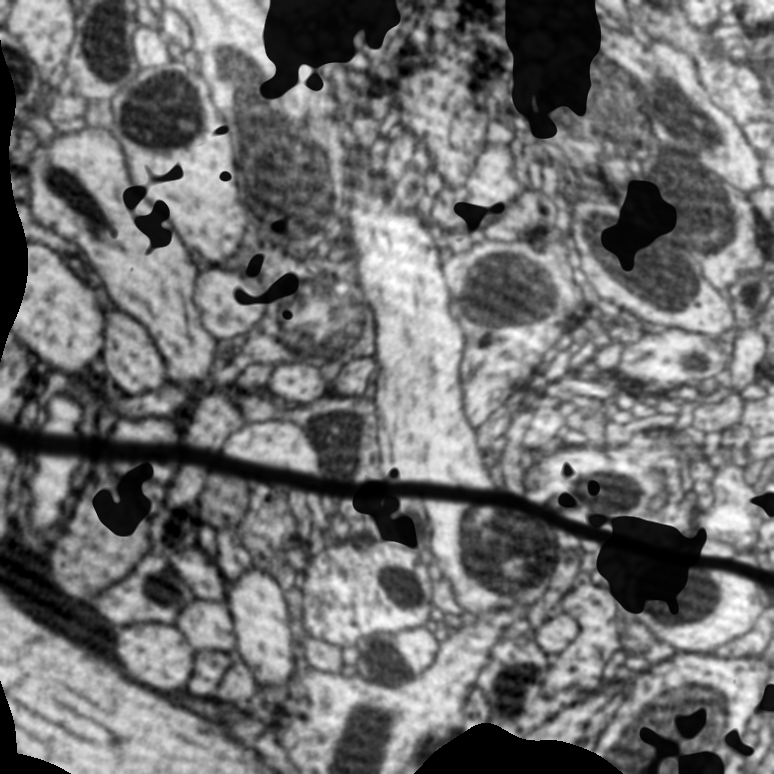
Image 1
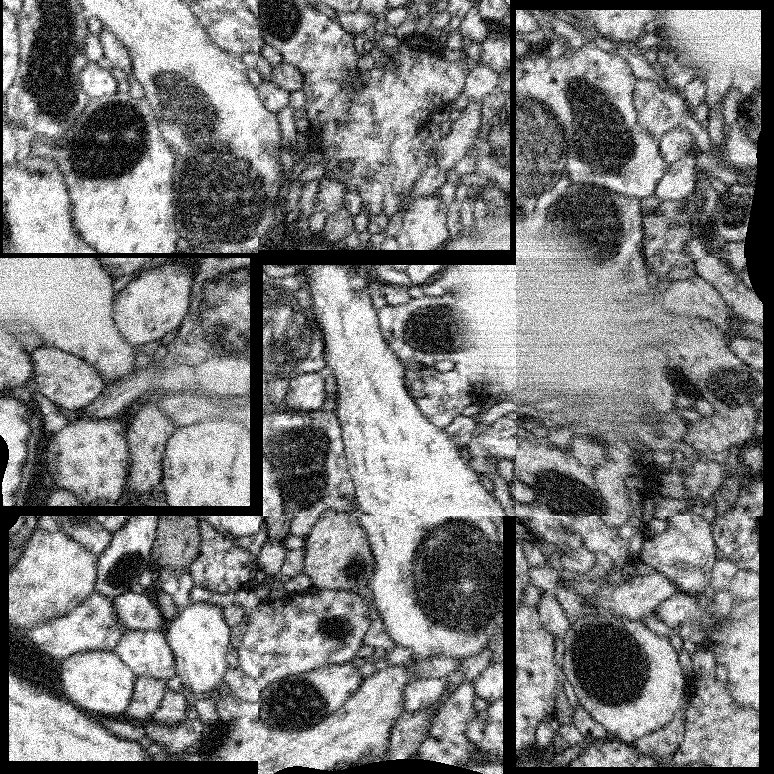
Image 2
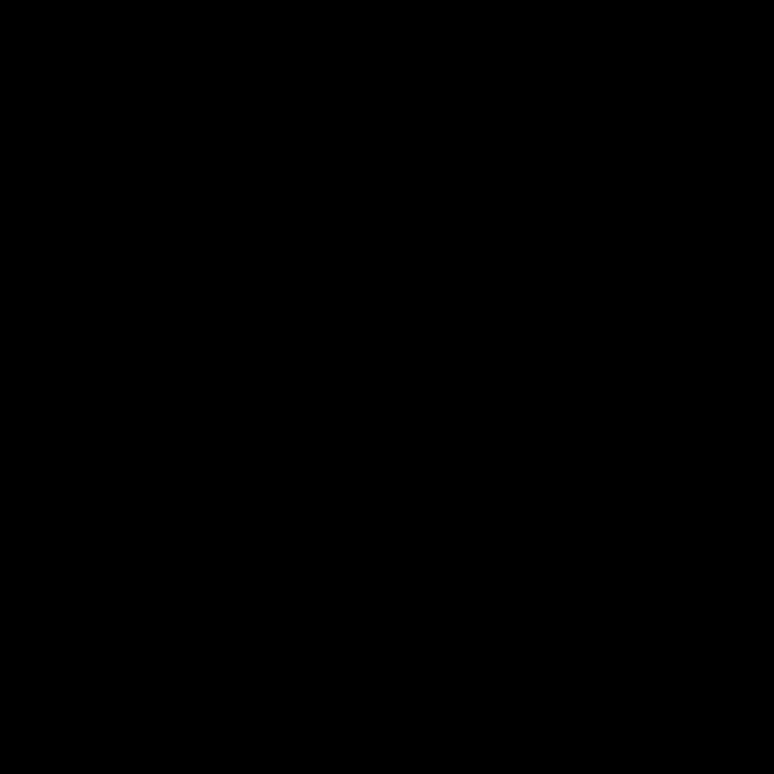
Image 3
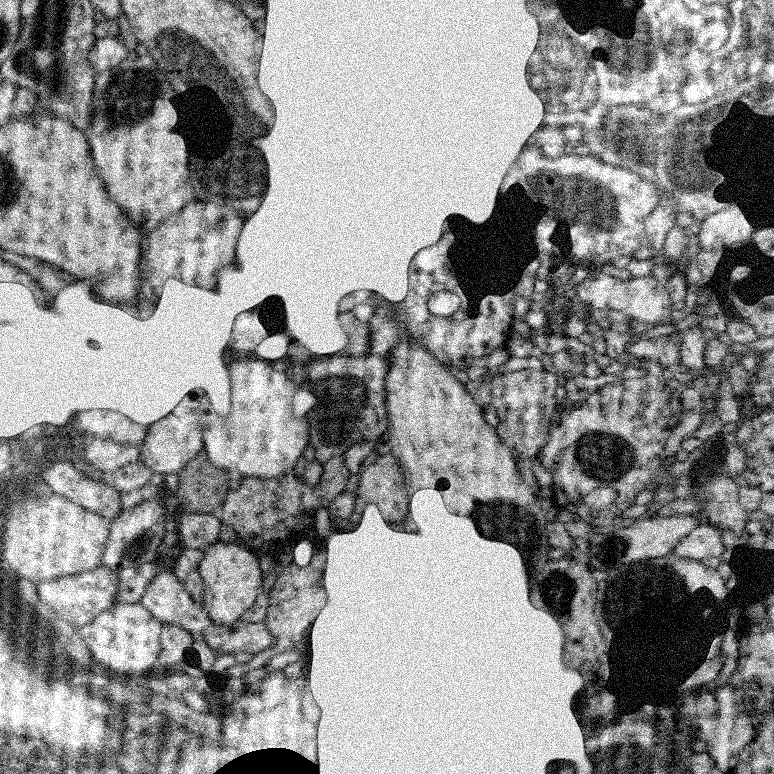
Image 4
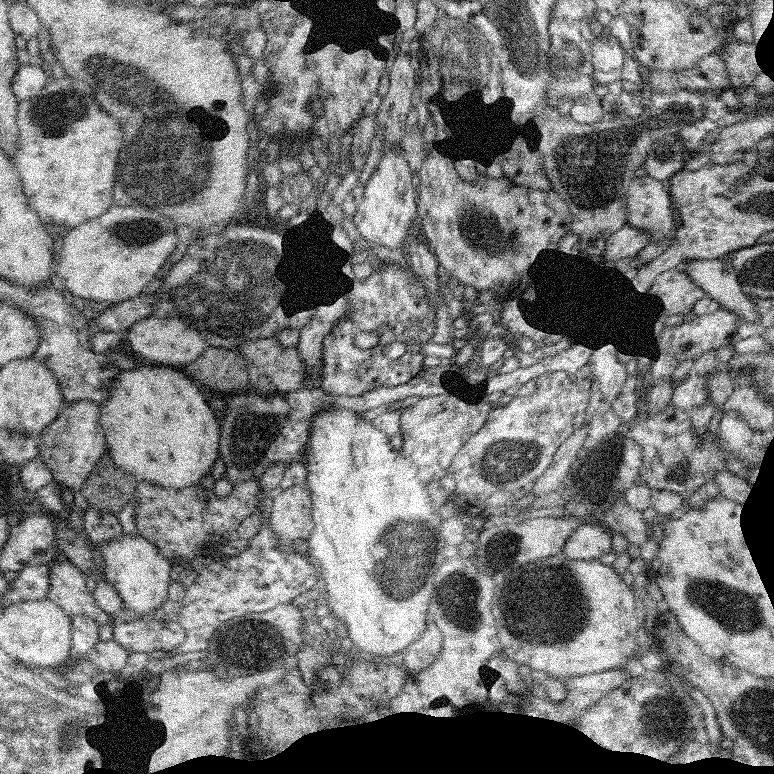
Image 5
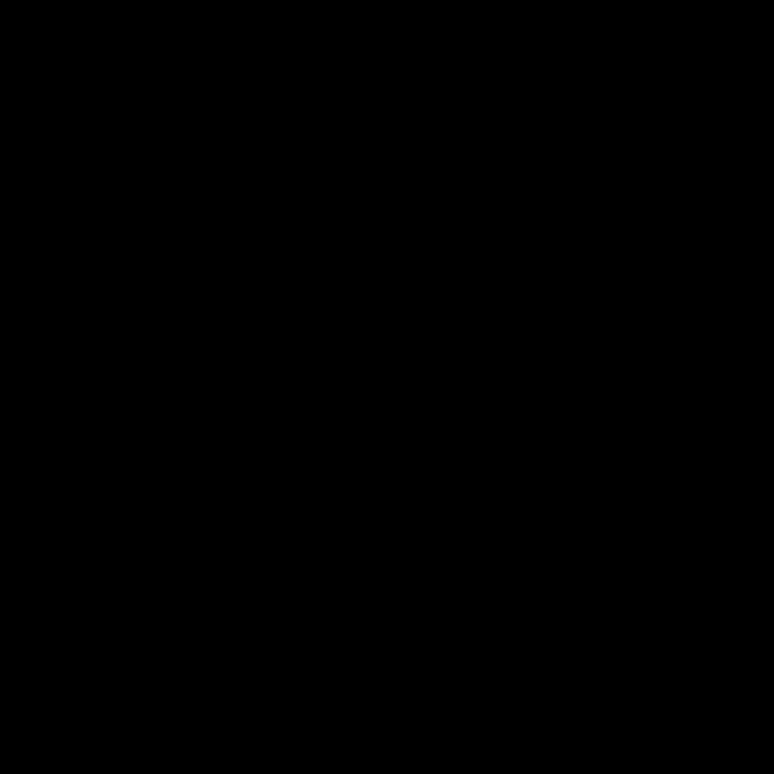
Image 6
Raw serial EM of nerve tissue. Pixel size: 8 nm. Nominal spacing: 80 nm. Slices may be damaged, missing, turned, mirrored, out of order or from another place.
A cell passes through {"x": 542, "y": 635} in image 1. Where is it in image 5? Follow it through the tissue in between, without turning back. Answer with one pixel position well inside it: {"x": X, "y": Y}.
{"x": 425, "y": 652}

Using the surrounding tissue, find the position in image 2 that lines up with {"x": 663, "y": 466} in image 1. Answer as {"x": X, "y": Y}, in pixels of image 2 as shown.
{"x": 615, "y": 483}

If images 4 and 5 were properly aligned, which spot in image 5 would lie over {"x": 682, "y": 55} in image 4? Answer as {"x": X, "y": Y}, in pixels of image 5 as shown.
{"x": 576, "y": 76}

